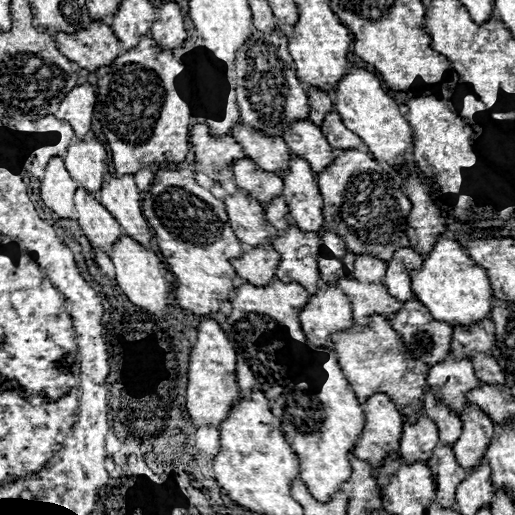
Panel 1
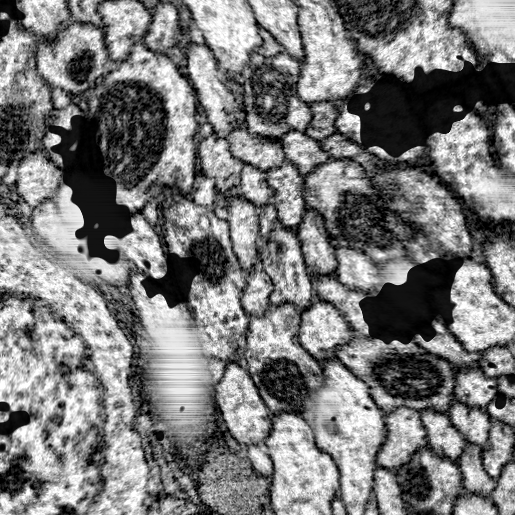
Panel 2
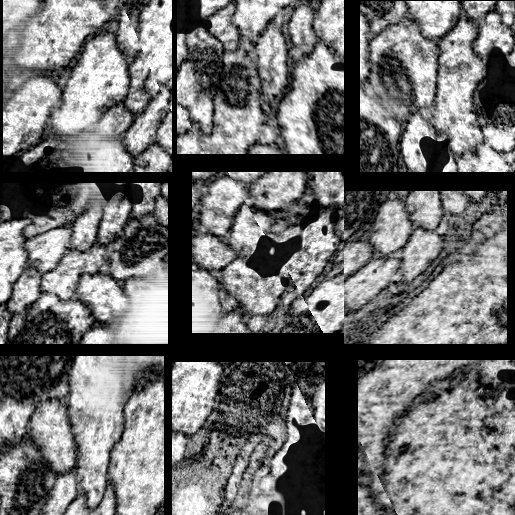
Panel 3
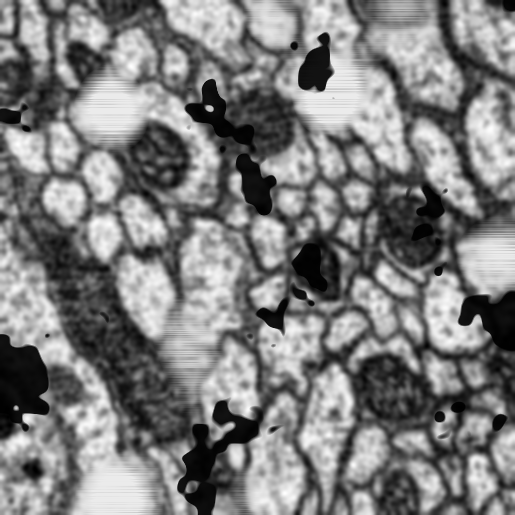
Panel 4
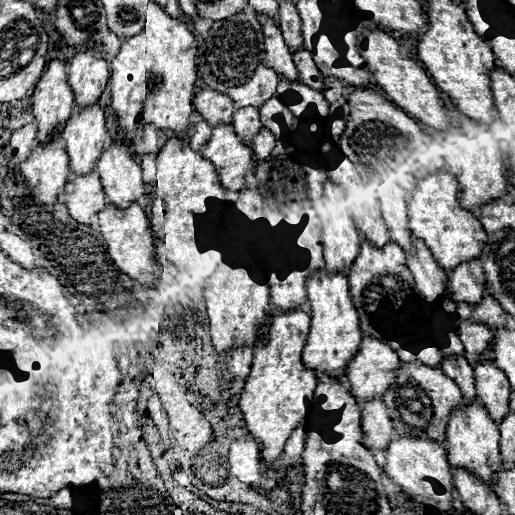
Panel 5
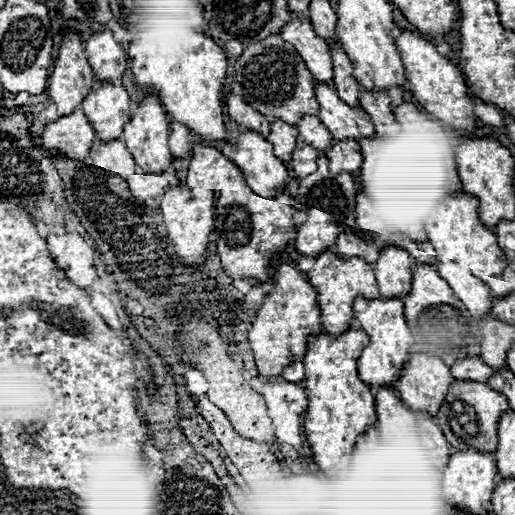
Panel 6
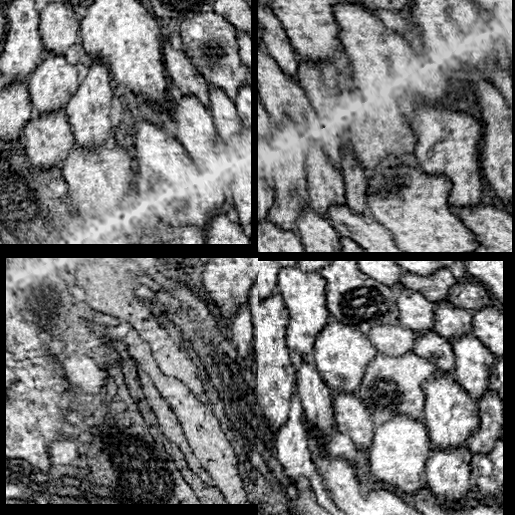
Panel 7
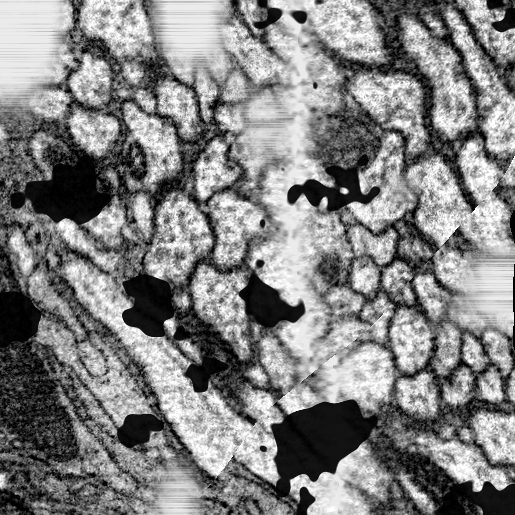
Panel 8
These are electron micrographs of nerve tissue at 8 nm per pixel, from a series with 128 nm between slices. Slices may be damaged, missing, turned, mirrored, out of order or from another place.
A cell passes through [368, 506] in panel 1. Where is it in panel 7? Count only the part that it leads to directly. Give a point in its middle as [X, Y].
[352, 417]

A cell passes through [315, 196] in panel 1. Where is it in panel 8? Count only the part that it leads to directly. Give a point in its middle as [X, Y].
[237, 91]

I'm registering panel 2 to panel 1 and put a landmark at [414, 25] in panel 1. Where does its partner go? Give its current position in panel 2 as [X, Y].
[450, 31]

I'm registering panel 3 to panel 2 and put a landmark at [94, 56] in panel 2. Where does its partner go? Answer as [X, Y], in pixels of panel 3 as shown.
[377, 87]

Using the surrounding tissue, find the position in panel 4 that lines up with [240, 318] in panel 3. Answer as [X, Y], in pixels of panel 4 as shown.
[231, 372]

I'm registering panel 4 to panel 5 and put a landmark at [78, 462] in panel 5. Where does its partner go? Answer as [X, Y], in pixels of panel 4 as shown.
[68, 513]

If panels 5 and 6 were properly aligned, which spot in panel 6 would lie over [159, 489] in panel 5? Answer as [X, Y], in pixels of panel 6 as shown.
[221, 497]

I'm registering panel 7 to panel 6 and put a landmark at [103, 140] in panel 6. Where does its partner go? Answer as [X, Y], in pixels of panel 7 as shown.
[46, 135]

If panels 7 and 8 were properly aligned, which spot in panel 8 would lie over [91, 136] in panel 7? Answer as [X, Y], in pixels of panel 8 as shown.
[94, 120]

